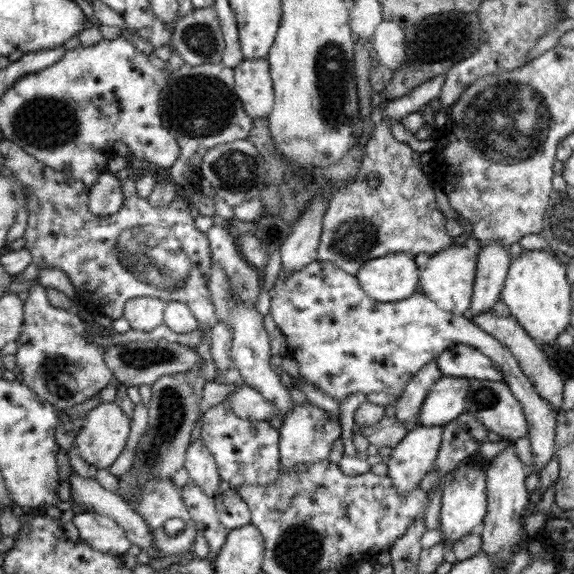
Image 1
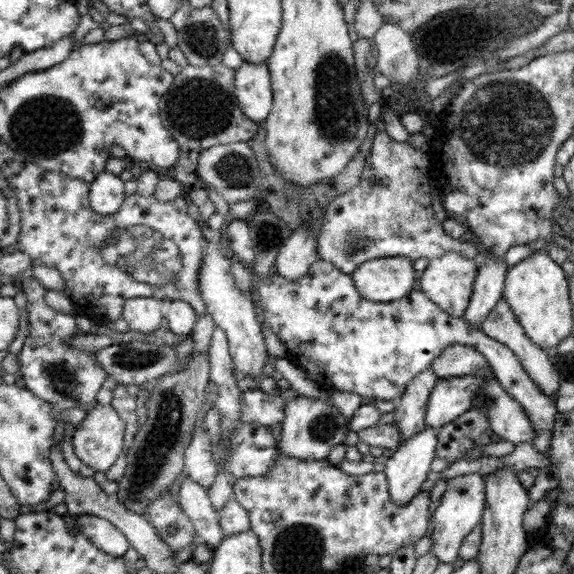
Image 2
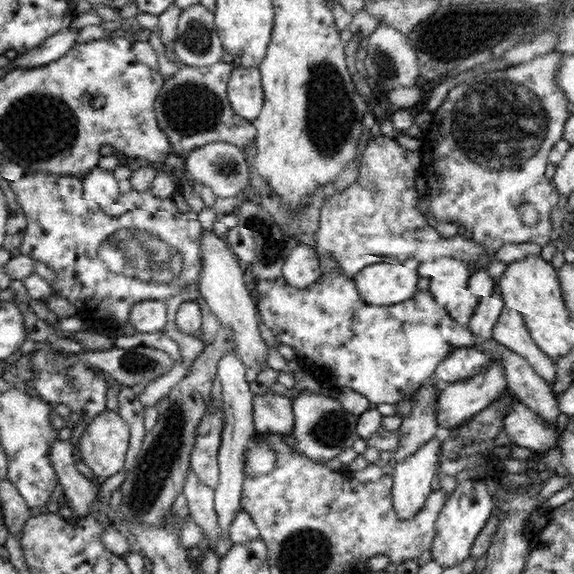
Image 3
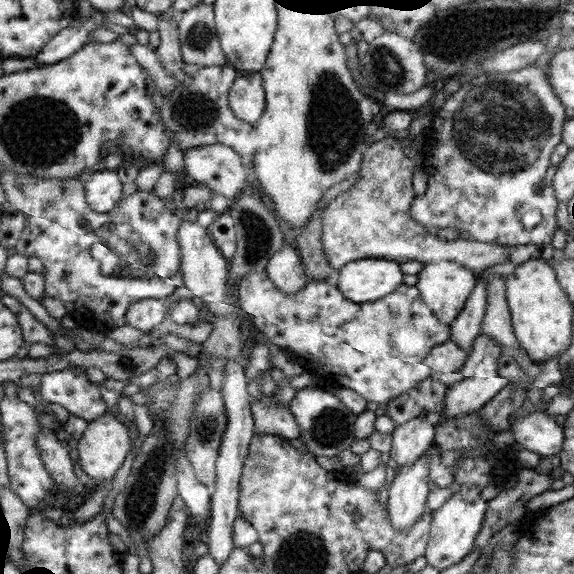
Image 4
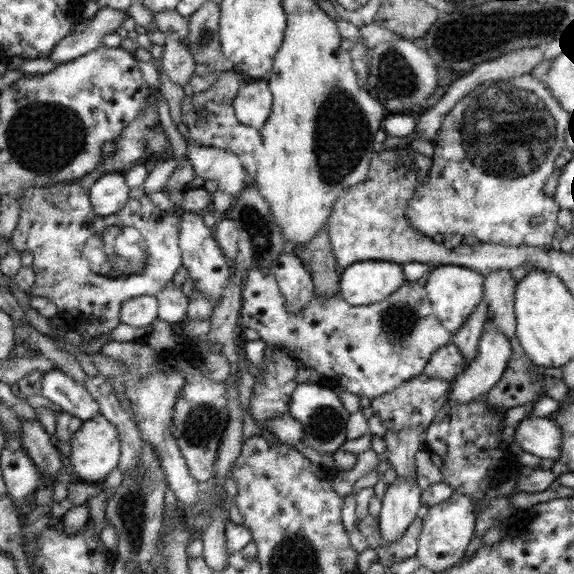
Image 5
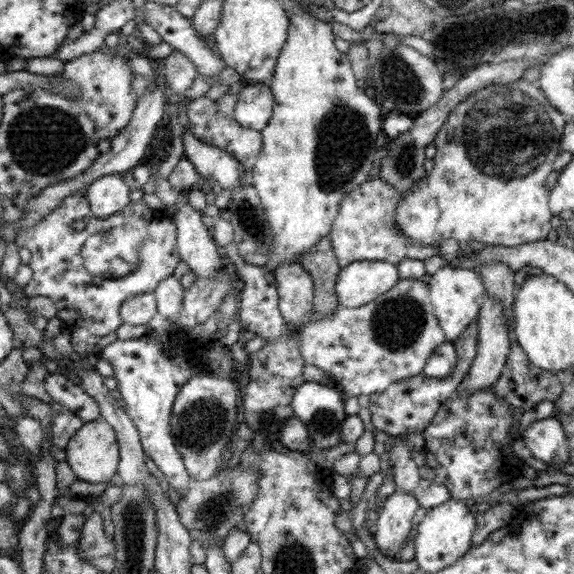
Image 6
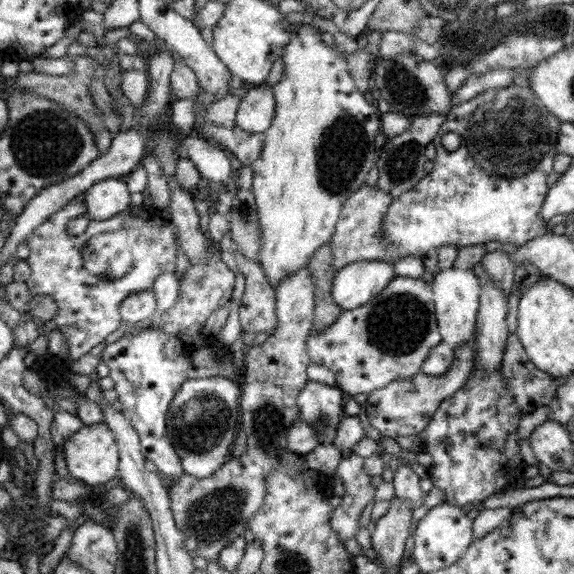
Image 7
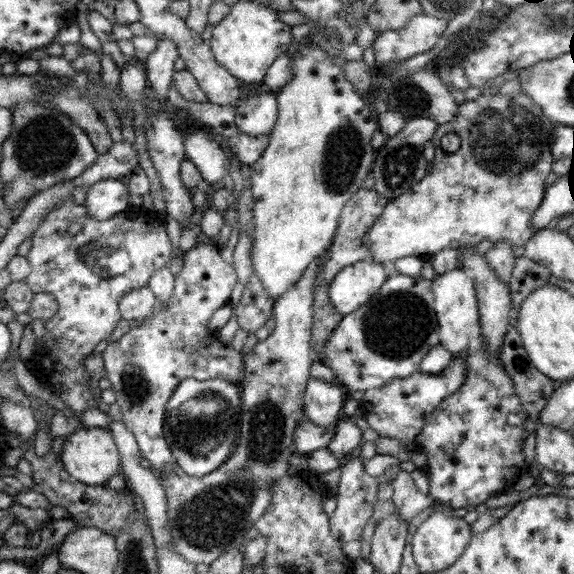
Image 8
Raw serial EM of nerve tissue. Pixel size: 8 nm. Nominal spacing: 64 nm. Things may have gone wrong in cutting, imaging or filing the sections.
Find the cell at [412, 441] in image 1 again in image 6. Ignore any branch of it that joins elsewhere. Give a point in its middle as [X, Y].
[396, 520]

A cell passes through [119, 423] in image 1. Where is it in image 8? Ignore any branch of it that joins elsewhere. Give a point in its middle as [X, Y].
[91, 455]

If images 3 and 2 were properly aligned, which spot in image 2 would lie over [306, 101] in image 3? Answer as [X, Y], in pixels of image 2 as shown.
[314, 103]

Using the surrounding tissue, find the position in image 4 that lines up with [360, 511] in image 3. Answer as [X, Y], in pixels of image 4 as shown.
[358, 511]

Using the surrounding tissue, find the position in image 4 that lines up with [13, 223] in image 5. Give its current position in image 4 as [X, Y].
[19, 225]

